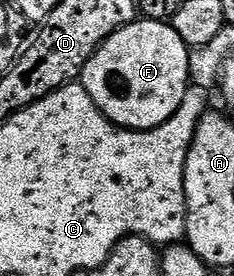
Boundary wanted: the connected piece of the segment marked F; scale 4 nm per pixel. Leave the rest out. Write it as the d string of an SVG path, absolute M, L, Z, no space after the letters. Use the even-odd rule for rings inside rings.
M136 18L134 23L118 27L93 53L93 57L83 66L81 82L83 88L93 97L97 109L117 127L127 127L131 131L148 131L173 117L177 105L185 97L191 75L192 52L177 37L170 22L161 19Z

